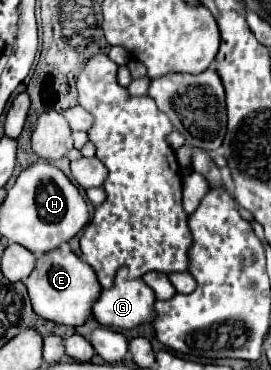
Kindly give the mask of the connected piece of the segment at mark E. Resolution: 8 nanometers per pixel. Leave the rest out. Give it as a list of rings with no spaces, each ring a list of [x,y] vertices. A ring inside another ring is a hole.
[[[58,250],[38,258],[34,272],[26,280],[26,288],[34,312],[64,326],[82,326],[92,316],[92,304],[102,292],[96,272],[84,260],[76,254],[60,254]]]

